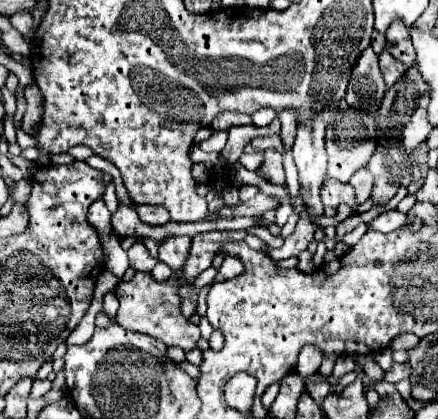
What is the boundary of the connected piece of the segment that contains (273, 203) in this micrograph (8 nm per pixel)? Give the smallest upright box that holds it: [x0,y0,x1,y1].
[220,193,282,217]

